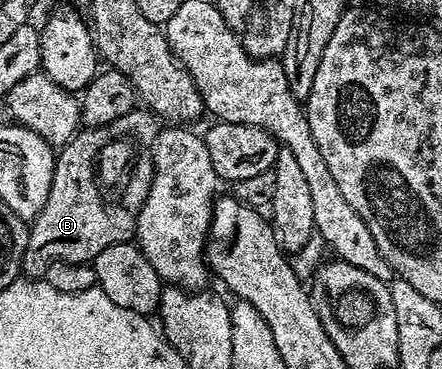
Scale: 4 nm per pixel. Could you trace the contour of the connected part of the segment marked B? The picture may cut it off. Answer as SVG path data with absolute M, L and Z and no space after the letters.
M136 110L125 114L125 118L117 118L117 122L109 122L109 126L101 126L100 128L83 128L75 133L74 138L62 148L58 149L55 157L55 170L53 174L53 182L49 186L49 198L45 202L45 206L41 210L41 214L37 214L34 220L30 221L29 231L27 234L27 245L25 246L25 254L23 255L22 275L27 278L43 278L47 275L47 268L53 262L73 262L74 264L91 264L97 258L97 254L101 254L101 250L109 250L109 246L114 244L126 244L135 236L135 221L138 218L146 196L149 194L151 183L154 180L154 146L155 139L159 136L161 124L158 119L150 111Z

